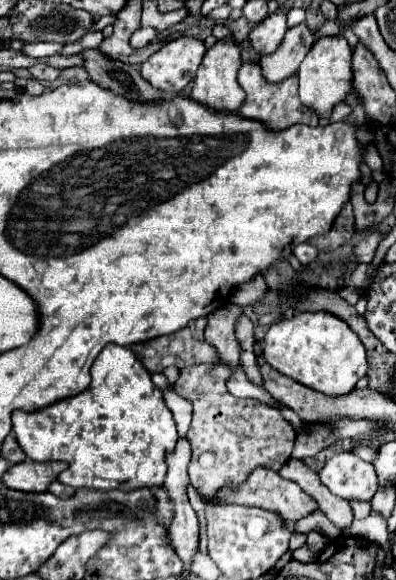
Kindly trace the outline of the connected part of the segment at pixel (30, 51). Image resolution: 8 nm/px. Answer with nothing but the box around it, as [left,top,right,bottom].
[24,42,62,58]

